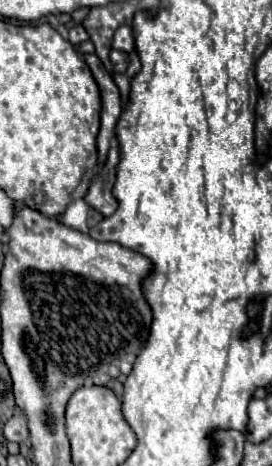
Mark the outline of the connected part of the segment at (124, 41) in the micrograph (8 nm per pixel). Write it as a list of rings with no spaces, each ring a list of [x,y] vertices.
[[[122,25],[122,27],[116,29],[112,47],[118,49],[118,51],[124,51],[124,53],[130,53],[130,51],[134,49],[134,43],[132,43],[132,29],[130,29],[128,25]]]

